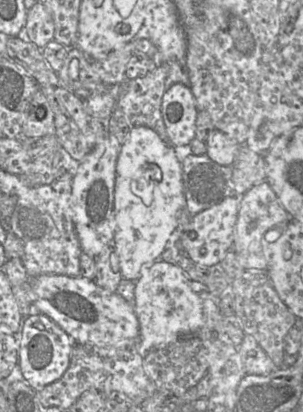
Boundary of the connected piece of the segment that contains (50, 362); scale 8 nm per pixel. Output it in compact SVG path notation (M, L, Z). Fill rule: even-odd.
M39 313L22 321L18 367L23 380L38 391L62 377L67 370L75 341L48 316Z

